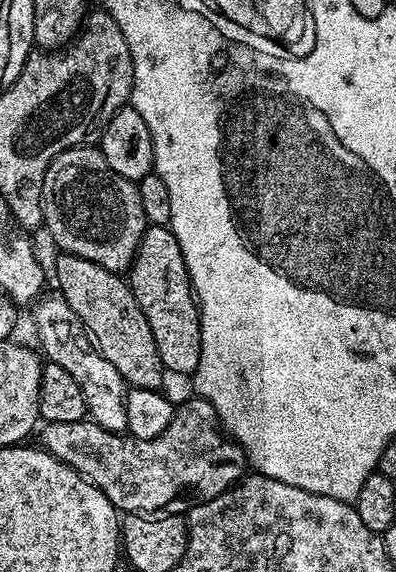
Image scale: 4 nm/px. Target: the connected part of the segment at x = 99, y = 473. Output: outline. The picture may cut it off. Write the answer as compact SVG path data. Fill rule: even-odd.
M195 395L184 406L177 408L170 419L170 427L162 431L160 437L152 441L140 441L131 435L121 435L104 429L91 419L74 423L45 424L43 448L53 453L62 463L78 471L98 491L110 499L117 511L124 515L180 515L189 508L190 503L208 501L225 493L246 473L246 454L231 436L226 435L220 424L220 417L206 399Z

